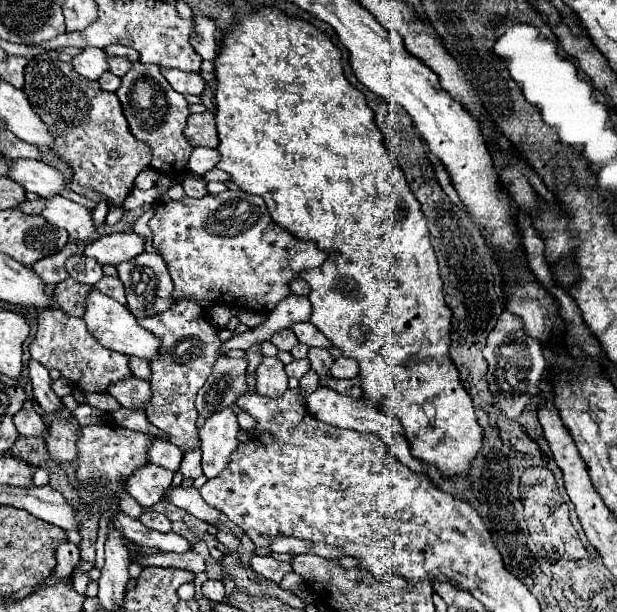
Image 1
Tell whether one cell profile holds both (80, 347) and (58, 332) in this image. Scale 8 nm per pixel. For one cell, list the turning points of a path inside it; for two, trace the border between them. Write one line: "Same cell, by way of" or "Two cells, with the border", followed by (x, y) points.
Same cell, by way of (73, 341)

